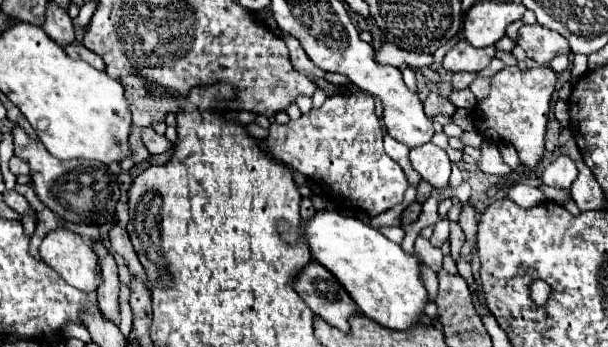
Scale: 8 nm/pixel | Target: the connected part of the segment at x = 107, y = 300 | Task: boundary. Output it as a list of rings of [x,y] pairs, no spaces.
[[[100,243],[94,245],[94,251],[98,253],[100,267],[102,267],[102,283],[96,289],[96,305],[106,321],[112,321],[114,325],[120,325],[120,279],[118,279],[118,267],[114,257],[108,253],[108,249]]]

